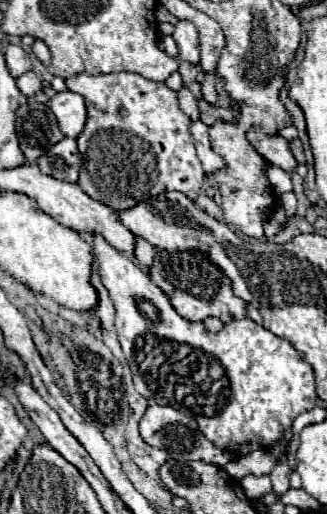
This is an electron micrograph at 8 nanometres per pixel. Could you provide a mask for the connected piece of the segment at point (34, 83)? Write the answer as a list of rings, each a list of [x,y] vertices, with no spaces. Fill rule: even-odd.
[[[28,71],[28,73],[20,75],[16,79],[16,85],[18,85],[20,93],[26,95],[26,97],[32,97],[34,93],[38,93],[42,89],[42,81],[40,81],[40,77],[34,71]]]

